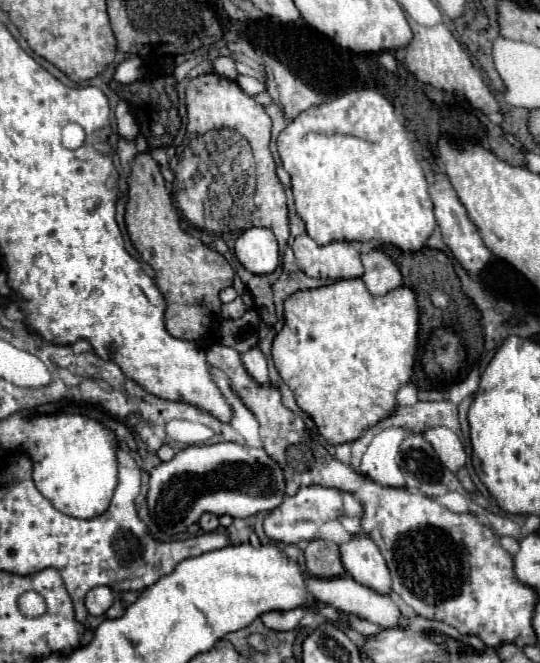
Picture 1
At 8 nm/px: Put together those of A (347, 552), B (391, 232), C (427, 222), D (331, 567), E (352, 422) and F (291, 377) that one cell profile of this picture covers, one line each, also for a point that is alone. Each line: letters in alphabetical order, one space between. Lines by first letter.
A
B C
D
E F

